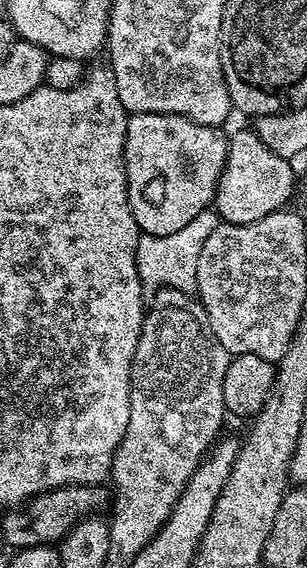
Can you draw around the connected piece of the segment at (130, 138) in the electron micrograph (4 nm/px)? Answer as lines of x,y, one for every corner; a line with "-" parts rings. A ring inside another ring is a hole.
132,113
127,121
125,138
125,176
131,213
138,228
146,235
166,235
183,229
187,221
210,210
217,198
219,177
227,161
229,135
221,127
199,125
182,115
167,113

